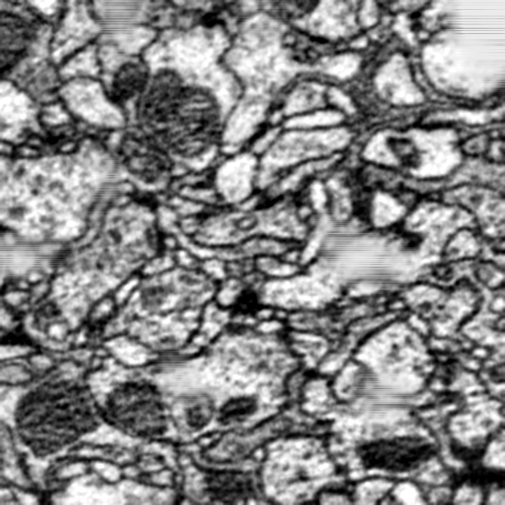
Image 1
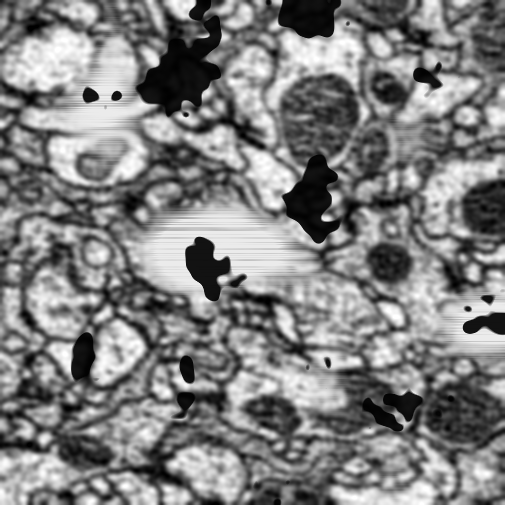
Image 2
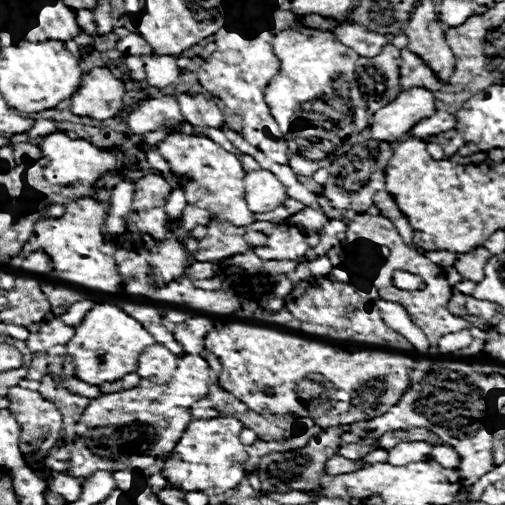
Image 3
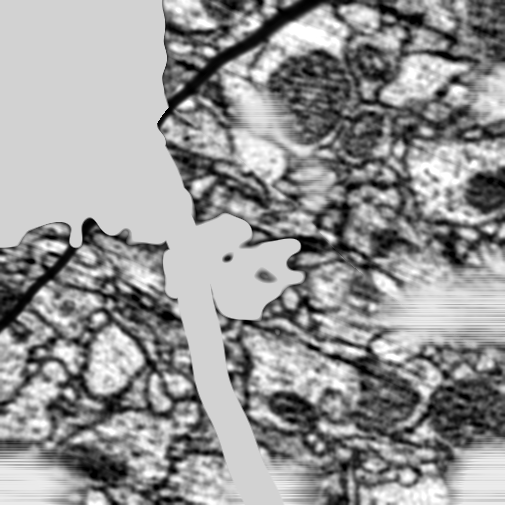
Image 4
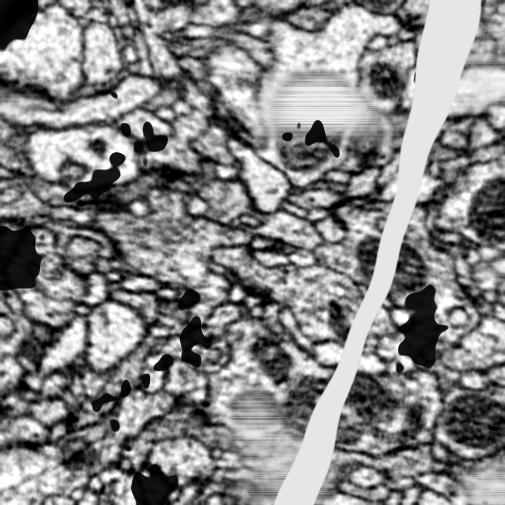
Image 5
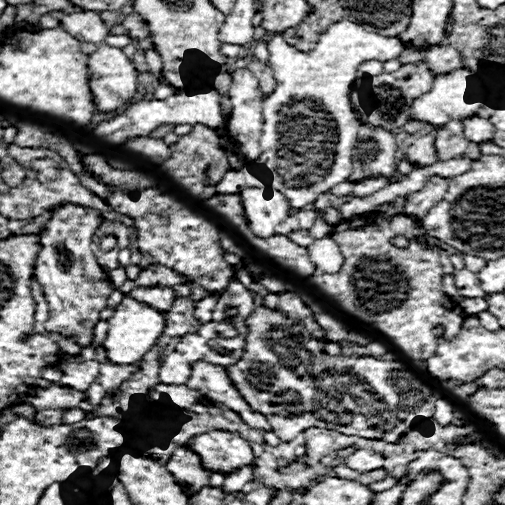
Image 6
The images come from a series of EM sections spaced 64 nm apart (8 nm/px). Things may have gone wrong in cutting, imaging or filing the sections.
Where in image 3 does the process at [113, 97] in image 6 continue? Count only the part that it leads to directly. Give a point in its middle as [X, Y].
[101, 95]

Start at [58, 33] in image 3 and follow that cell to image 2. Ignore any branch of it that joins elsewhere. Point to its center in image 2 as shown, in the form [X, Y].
[83, 13]

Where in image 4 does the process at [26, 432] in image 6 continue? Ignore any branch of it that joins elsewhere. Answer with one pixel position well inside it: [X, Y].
[131, 450]

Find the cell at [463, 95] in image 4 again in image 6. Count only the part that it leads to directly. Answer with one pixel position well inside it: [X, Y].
[478, 131]

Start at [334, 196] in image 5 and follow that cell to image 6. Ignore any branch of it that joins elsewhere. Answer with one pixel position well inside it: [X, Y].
[305, 220]

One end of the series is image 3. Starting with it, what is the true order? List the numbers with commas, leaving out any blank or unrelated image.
3, 1, 4, 2, 5, 6

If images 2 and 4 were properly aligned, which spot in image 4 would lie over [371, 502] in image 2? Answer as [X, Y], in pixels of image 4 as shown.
[389, 501]

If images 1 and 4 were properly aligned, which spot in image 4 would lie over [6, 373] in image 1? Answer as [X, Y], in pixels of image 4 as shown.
[502, 357]

